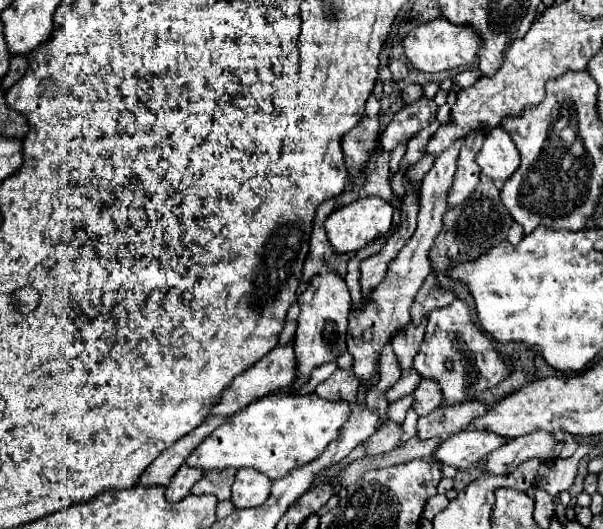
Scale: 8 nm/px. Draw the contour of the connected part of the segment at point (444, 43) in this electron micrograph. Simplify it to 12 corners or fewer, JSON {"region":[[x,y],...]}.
{"region":[[445,16],[421,22],[403,38],[417,70],[467,66],[481,36]]}

